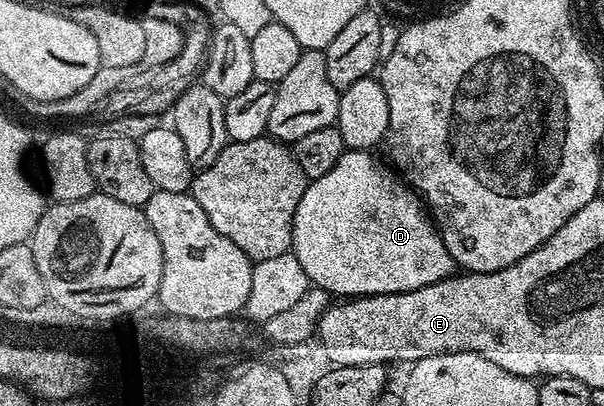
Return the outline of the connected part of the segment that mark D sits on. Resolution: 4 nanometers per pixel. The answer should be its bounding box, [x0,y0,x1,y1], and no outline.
[292,150,456,296]

